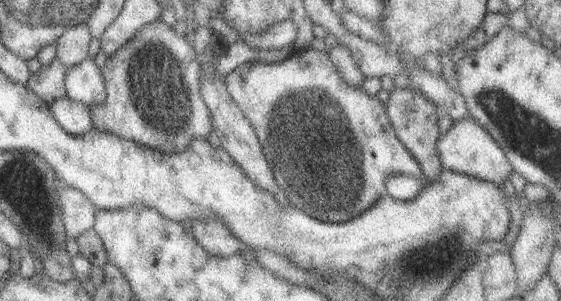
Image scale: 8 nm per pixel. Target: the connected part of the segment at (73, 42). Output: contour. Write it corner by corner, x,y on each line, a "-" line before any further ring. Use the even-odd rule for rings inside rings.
87,22
65,29
55,41
55,58
65,70
70,69
87,57
86,52
90,39

